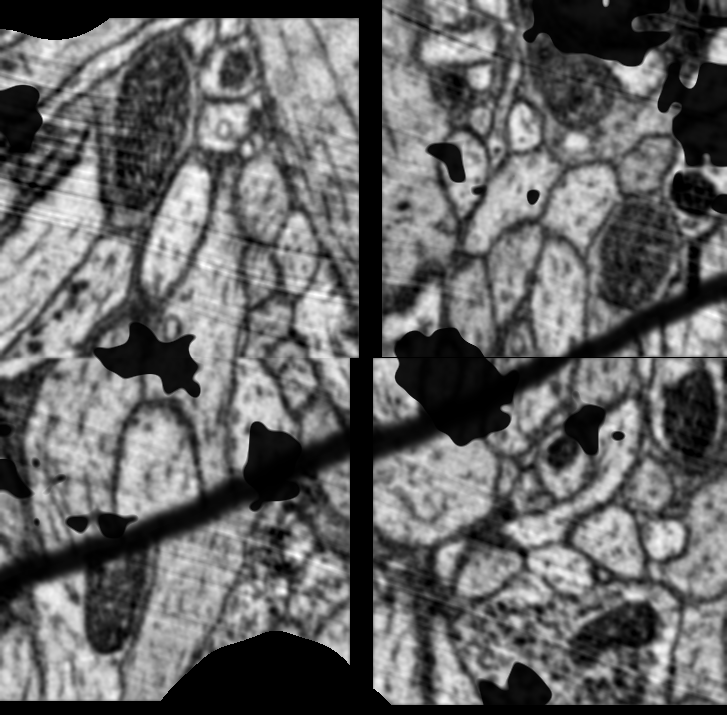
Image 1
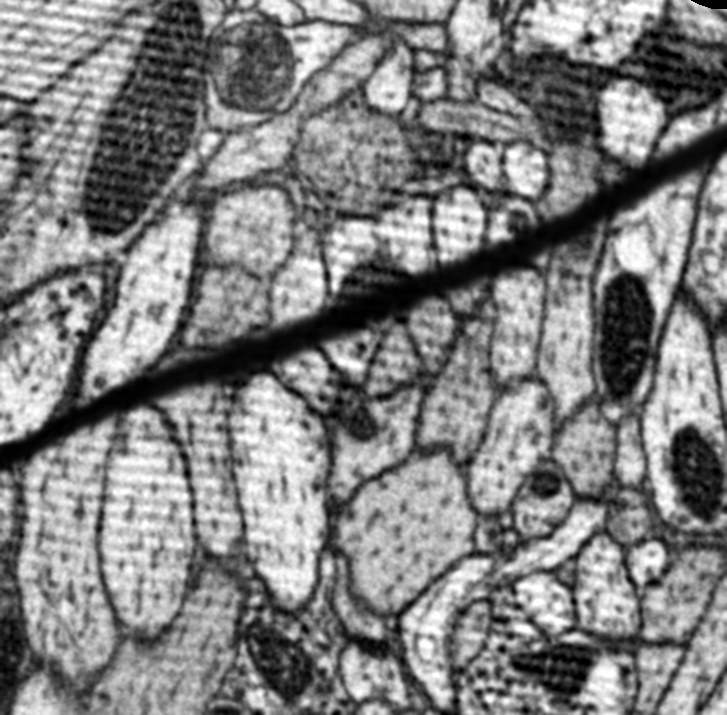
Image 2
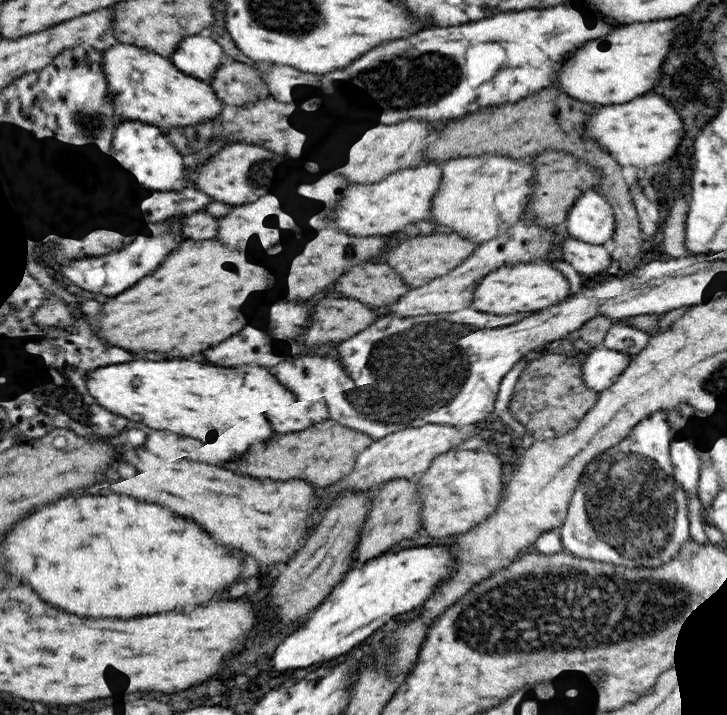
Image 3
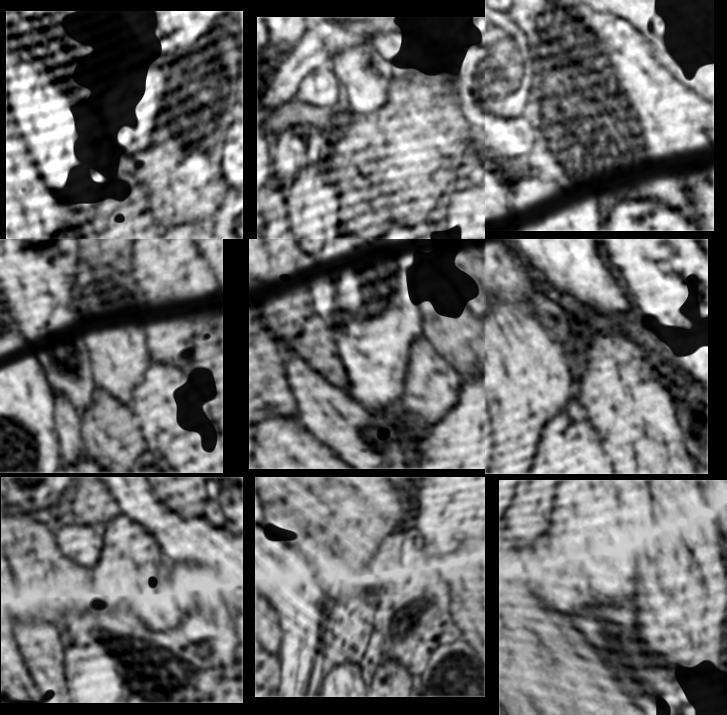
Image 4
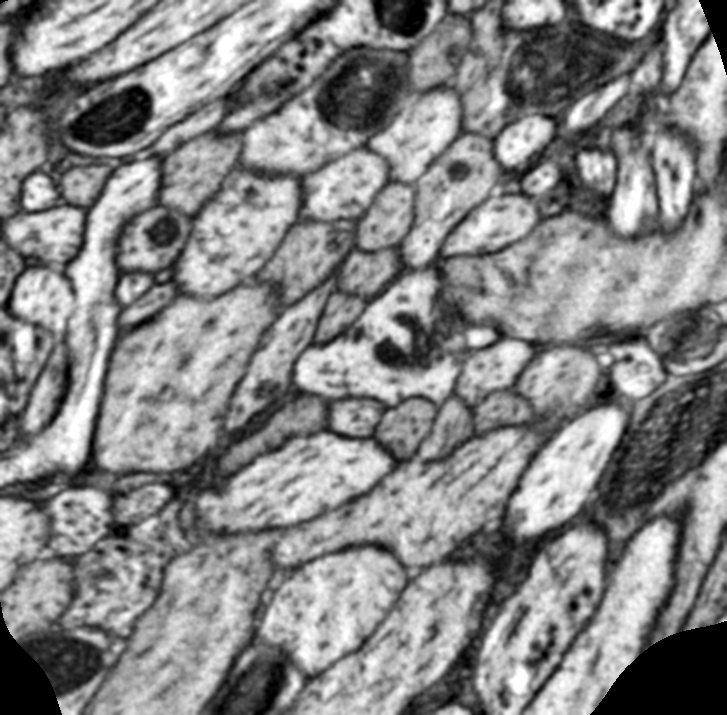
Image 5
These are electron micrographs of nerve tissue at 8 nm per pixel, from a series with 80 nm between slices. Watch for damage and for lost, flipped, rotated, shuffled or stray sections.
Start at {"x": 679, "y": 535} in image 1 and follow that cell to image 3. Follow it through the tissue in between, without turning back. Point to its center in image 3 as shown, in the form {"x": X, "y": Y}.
{"x": 200, "y": 56}

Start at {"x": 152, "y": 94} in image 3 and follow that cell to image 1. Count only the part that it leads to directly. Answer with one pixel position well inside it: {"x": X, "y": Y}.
{"x": 610, "y": 539}

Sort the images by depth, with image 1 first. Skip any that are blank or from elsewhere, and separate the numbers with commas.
1, 5, 4, 2, 3

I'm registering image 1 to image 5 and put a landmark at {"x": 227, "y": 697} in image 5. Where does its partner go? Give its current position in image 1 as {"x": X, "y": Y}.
{"x": 127, "y": 610}

